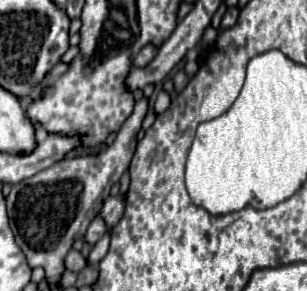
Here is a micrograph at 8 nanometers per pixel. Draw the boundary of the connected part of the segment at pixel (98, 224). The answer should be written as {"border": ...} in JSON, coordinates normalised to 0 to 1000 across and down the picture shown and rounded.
{"border":[[[319,739],[319,746],[313,746],[300,766],[293,766],[287,801],[280,801],[280,814],[274,814],[274,821],[280,821],[287,835],[313,835],[313,828],[319,828],[319,821],[326,821],[326,814],[345,801],[345,794],[352,794],[345,759],[339,759],[339,753]]]}

